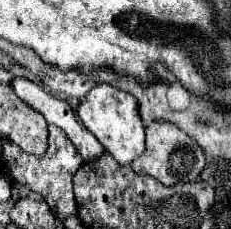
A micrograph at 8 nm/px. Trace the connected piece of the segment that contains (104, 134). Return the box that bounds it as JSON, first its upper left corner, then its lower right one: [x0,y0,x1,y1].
[76,84,144,164]

